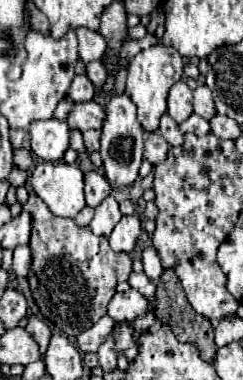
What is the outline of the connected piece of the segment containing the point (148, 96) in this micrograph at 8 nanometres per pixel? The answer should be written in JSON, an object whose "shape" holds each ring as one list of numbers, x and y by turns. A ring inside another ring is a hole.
{"shape":[[151,46,147,50,141,50,127,68,127,94,137,106,137,120,141,122,145,132,157,132,159,130,159,118,167,110,167,94,169,88,181,80,183,76,183,60,181,54,171,46]]}

